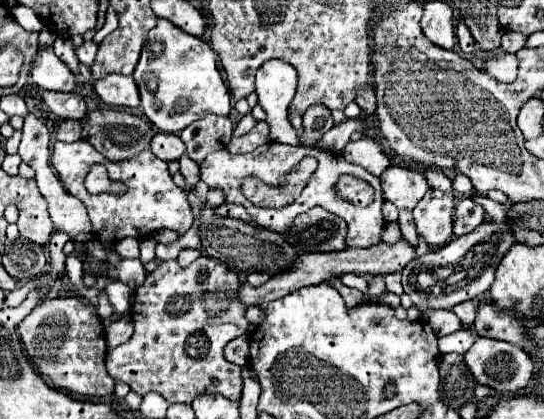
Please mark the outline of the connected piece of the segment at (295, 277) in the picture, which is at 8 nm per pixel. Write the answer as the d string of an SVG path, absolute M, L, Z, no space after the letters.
M399 240L395 244L385 244L379 242L377 246L371 248L345 248L341 252L327 252L327 254L299 254L299 258L295 260L295 266L291 266L291 270L283 270L283 274L277 274L275 278L269 278L265 284L253 288L247 282L241 284L239 290L239 300L245 302L247 306L251 304L259 304L259 306L267 306L271 300L283 298L299 288L305 286L317 286L323 284L331 278L343 276L347 272L351 274L389 274L389 272L401 272L411 260L415 258L415 248L407 242L407 240Z

